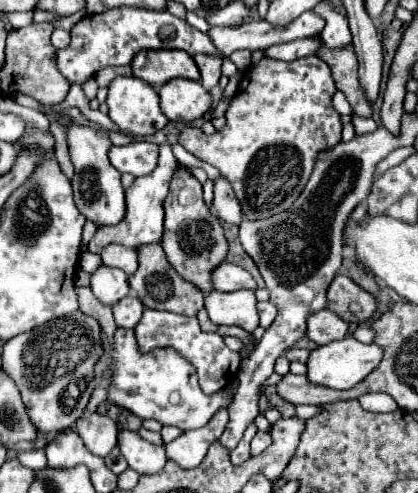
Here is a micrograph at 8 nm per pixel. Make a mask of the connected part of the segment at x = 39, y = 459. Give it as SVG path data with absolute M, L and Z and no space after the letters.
M29 451L29 453L21 453L19 461L25 463L29 469L41 469L43 461L45 461L45 453L43 451Z

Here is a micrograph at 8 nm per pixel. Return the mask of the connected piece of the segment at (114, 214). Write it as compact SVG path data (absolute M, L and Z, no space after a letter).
M71 125L67 131L67 143L69 143L71 163L75 167L73 191L75 191L75 205L79 213L85 219L93 221L97 227L119 225L125 217L125 189L121 185L121 173L113 169L113 165L109 165L107 159L107 151L111 147L107 133L91 127Z

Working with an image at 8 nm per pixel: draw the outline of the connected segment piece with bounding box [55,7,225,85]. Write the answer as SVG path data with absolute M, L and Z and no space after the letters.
M121 7L121 9L109 9L99 15L85 15L71 31L71 43L63 49L57 49L55 63L59 73L69 83L83 85L95 73L109 65L129 65L133 55L141 49L183 49L191 57L197 53L213 55L213 57L225 57L213 43L213 39L207 33L201 33L199 29L191 27L185 19L173 17L169 13L157 13L137 7Z

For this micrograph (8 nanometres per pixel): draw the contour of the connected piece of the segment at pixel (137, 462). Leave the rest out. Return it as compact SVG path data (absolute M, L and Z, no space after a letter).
M121 431L119 433L119 447L121 447L121 453L127 459L129 467L133 471L137 471L139 475L155 475L167 463L165 449L147 443L145 439L139 437L139 433Z

